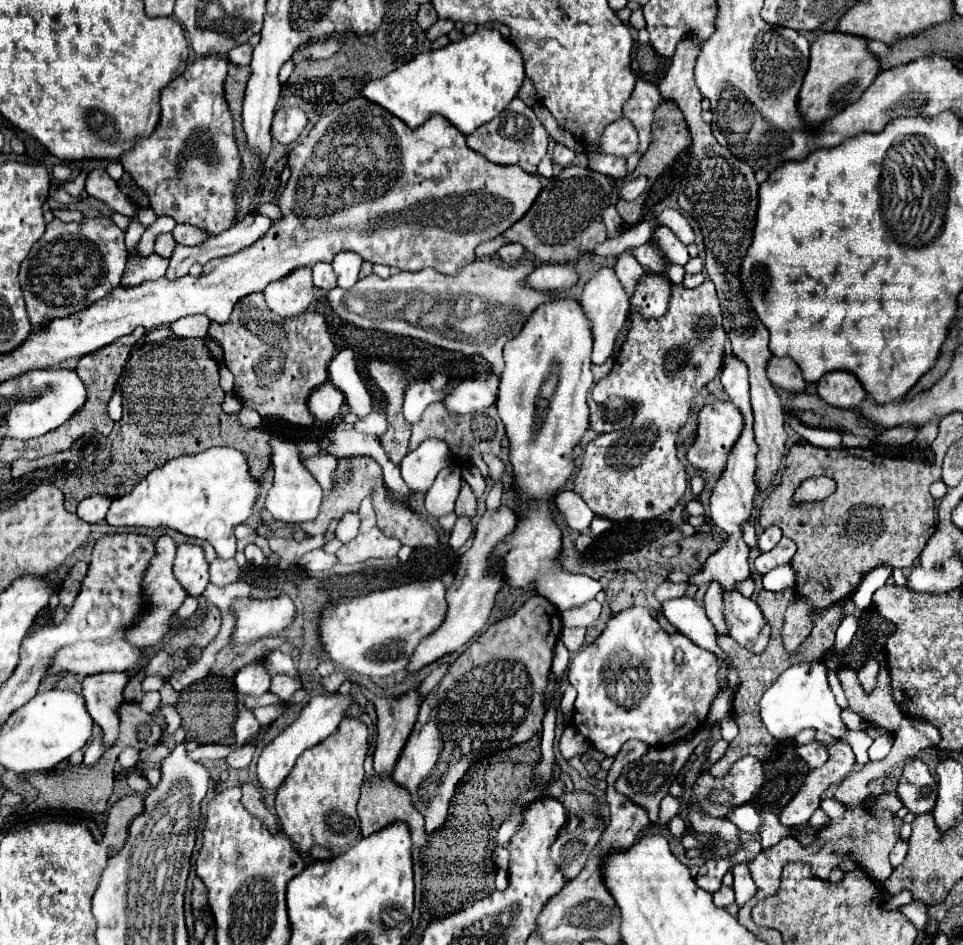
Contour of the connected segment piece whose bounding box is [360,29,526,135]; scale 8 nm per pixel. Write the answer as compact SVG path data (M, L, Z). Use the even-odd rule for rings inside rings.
M476 29L462 41L416 55L410 63L404 63L386 77L368 81L360 95L384 107L412 129L420 127L428 115L438 113L460 133L470 135L506 109L516 97L524 75L524 61L514 45L504 41L498 31Z

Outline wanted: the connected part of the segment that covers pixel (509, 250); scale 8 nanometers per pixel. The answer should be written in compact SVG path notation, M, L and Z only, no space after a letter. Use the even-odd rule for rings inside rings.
M508 243L506 247L500 247L500 249L498 249L498 255L500 255L500 259L502 259L506 265L514 265L522 258L524 251L522 245L518 243Z

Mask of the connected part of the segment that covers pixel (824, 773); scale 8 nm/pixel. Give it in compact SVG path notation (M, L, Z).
M834 741L834 743L828 743L826 747L830 751L830 759L822 767L808 771L804 785L780 815L782 825L796 827L796 825L808 823L812 813L820 807L822 793L830 785L840 783L854 769L854 753L846 743Z

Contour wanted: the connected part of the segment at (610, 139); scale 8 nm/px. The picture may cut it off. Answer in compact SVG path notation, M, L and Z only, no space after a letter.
M618 119L606 127L602 137L598 139L596 151L628 157L636 151L636 147L638 147L638 135L636 135L634 125L626 119Z

